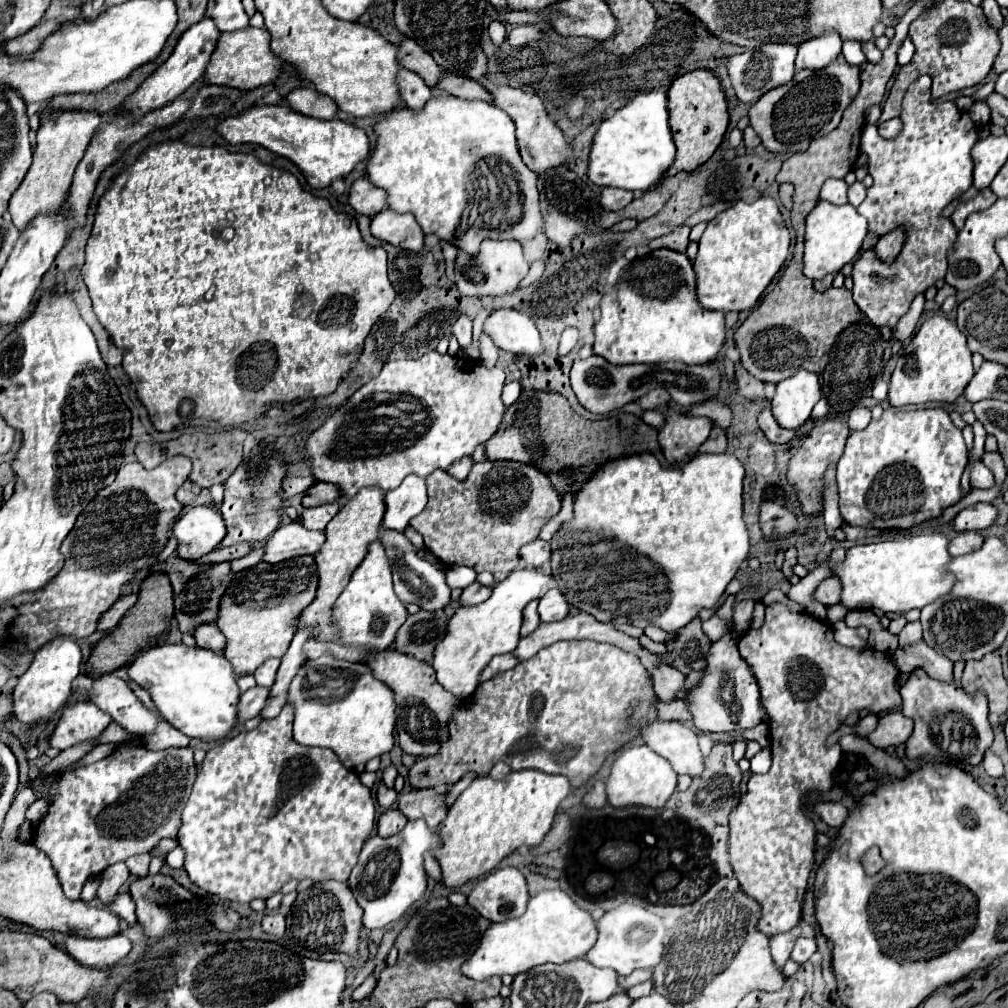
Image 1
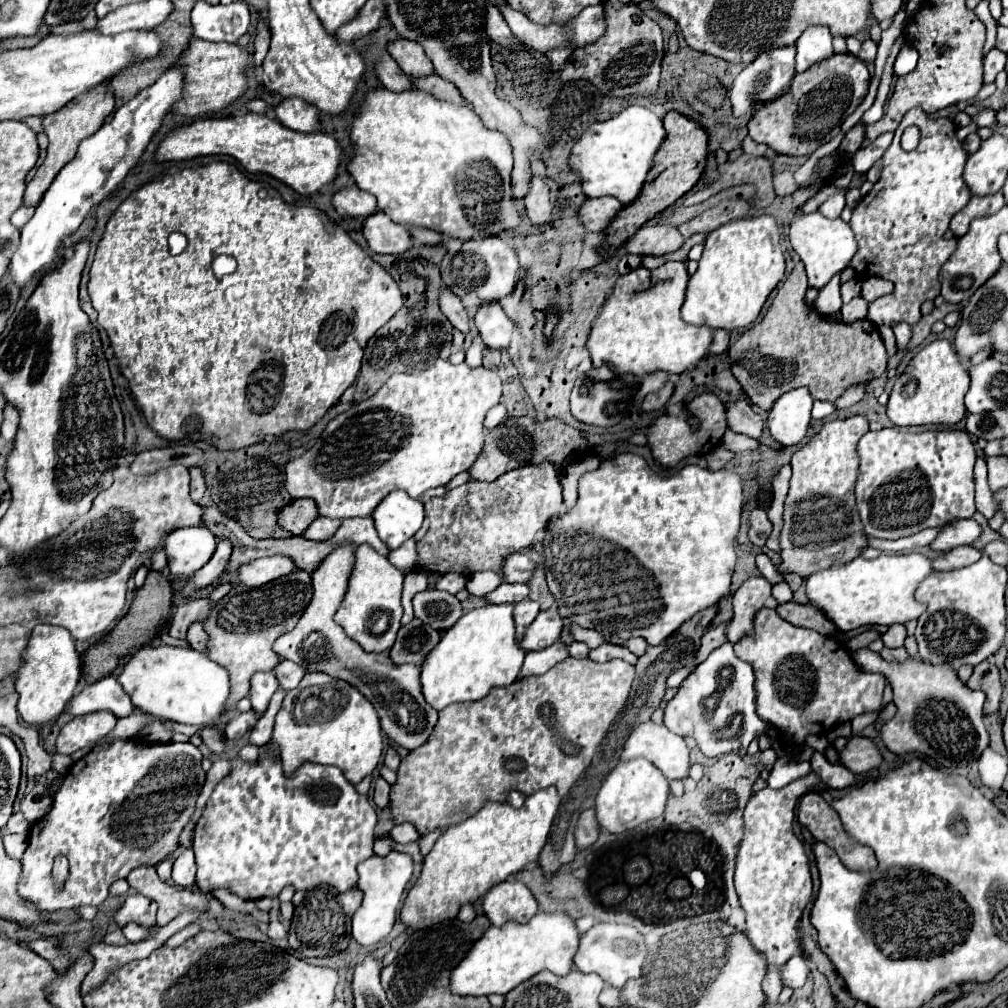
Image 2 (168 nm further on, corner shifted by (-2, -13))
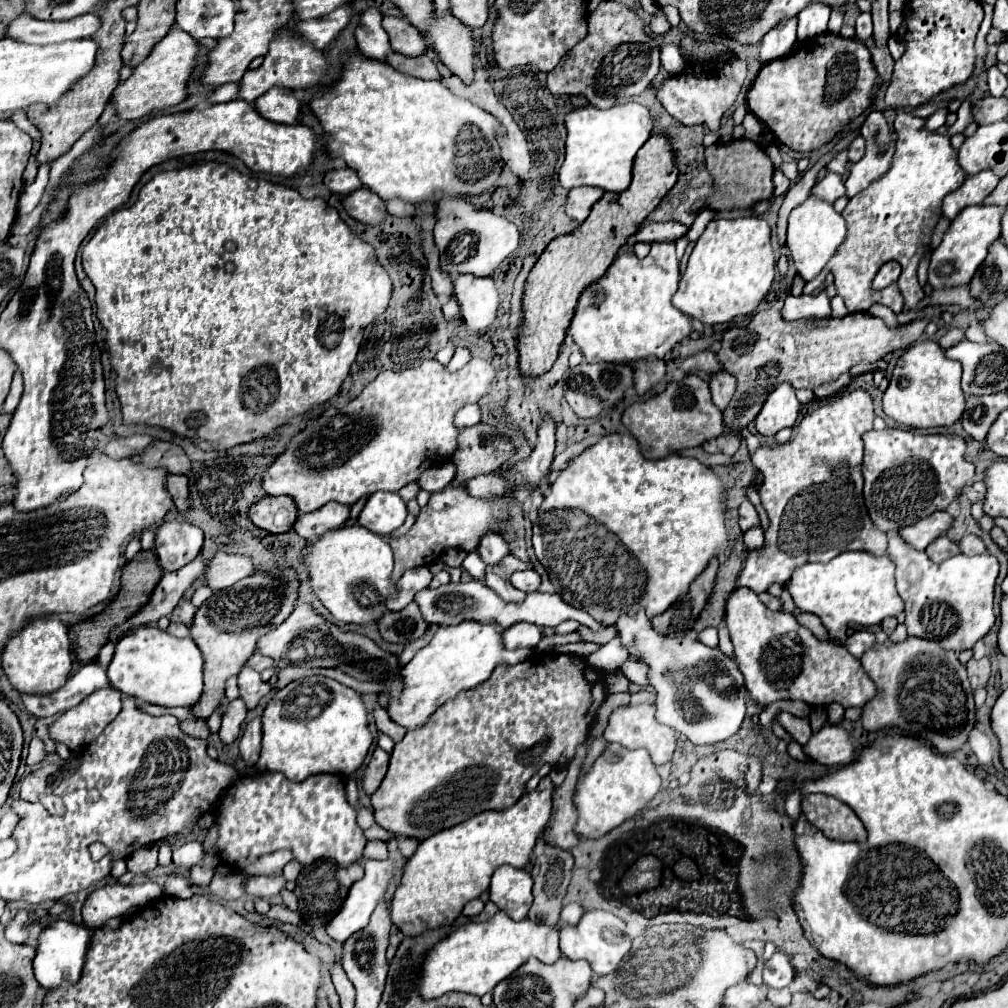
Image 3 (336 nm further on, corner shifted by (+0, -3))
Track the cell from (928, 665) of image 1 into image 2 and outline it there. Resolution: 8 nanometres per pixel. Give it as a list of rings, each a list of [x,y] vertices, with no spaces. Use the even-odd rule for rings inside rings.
[[[899,647],[899,649],[883,649],[881,651],[881,657],[885,659],[885,661],[891,661],[891,663],[903,663],[903,661],[907,661],[907,659],[911,659],[911,655],[907,653],[907,649],[905,647]]]

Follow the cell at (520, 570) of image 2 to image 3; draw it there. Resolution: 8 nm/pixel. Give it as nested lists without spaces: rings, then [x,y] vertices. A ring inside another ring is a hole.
[[[487,533],[481,537],[479,545],[477,545],[477,553],[479,557],[487,563],[487,565],[495,565],[499,563],[505,555],[509,555],[509,547],[503,541],[501,535],[497,533]]]

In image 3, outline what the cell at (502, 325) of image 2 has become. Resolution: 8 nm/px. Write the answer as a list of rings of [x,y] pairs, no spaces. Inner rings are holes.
[[[455,275],[453,287],[463,323],[473,331],[483,333],[497,317],[499,297],[493,277]]]

